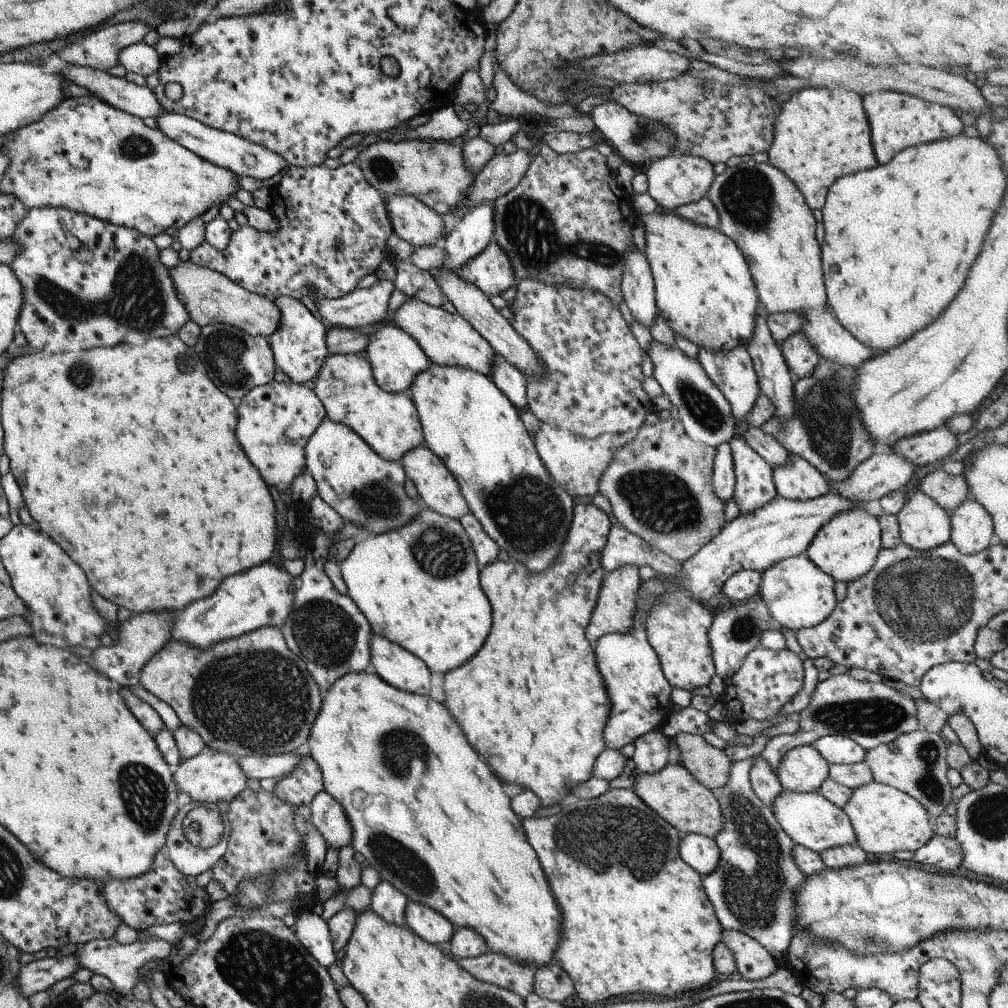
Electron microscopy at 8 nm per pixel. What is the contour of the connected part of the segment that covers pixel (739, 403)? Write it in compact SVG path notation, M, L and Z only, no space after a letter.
M735 346L731 350L719 350L719 352L711 352L706 347L698 348L697 362L699 362L701 370L707 374L707 380L711 380L711 384L715 384L715 388L729 402L729 410L731 410L733 420L739 422L739 420L745 419L755 398L759 395L757 376L751 366L751 358L747 356L746 348Z

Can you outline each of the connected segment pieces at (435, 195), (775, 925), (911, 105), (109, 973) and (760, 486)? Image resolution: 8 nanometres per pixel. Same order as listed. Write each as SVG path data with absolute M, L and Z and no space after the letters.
M404 136L398 141L377 140L357 154L354 162L359 166L363 178L385 197L395 194L413 196L433 210L439 217L457 213L461 198L467 196L467 188L473 182L469 172L471 166L463 160L461 147L441 140L407 140Z
M753 757L732 762L729 768L727 784L715 793L716 802L719 804L723 828L717 832L714 842L719 850L719 864L717 868L702 878L703 892L715 910L717 921L723 930L735 930L747 934L768 953L773 951L785 955L794 936L793 924L797 920L797 899L799 888L805 876L793 862L792 850L794 843L783 832L777 823L772 810L767 808L751 790L748 772L751 768Z
M892 91L871 92L862 97L862 104L869 124L871 148L877 165L891 160L905 148L935 140L947 140L960 134L964 128L951 108L926 102L909 94Z
M97 938L83 945L77 947L73 952L75 958L77 958L77 964L79 968L87 969L92 974L101 975L113 985L113 990L117 994L125 996L127 1000L134 1000L133 998L133 988L135 988L135 982L139 978L139 970L153 962L153 960L163 960L165 959L173 950L176 948L178 943L173 947L169 942L165 940L147 940L147 942L133 942L129 945L118 944L114 939L103 939Z
M735 432L733 438L729 438L729 450L731 450L731 464L733 464L733 476L735 486L731 499L738 507L739 516L753 512L761 506L765 506L772 500L775 488L772 480L772 470Z

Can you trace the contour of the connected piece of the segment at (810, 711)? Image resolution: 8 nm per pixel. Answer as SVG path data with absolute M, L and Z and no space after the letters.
M847 673L825 676L819 680L809 695L807 707L799 712L799 728L793 734L770 738L760 753L776 774L783 754L795 746L811 745L817 738L837 734L853 740L865 752L893 741L901 734L919 729L916 720L915 701L906 693L897 691L880 682L858 682Z

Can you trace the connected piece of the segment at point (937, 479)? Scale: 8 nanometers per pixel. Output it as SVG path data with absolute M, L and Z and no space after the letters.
M942 469L927 474L921 481L920 491L939 504L945 512L951 513L968 495L966 483L961 475L951 475Z

